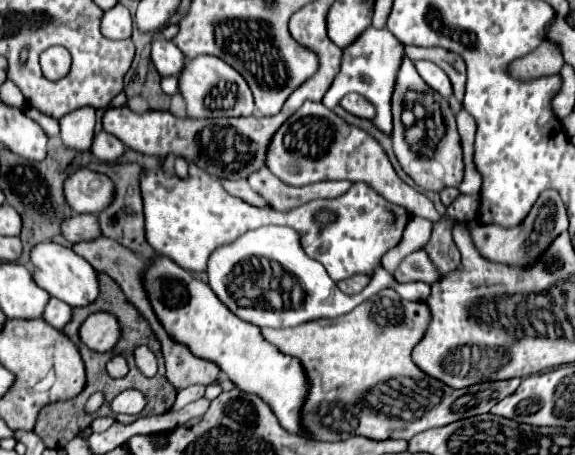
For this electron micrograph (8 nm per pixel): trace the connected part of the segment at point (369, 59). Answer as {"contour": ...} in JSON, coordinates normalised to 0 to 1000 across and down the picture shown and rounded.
{"contour":[[[640,59],[633,73],[626,73],[626,81],[619,81],[619,90],[612,90],[612,99],[605,99],[605,108],[595,108],[595,116],[598,116],[598,125],[591,138],[591,165],[581,169],[560,226],[570,240],[581,240],[598,209],[616,200],[650,231],[650,240],[654,240],[654,253],[647,262],[650,279],[657,279],[671,297],[682,297],[678,218],[682,218],[682,200],[685,200],[685,174],[689,174],[689,160],[692,160],[692,147],[696,147],[696,134],[703,121],[699,95],[675,64]]]}

